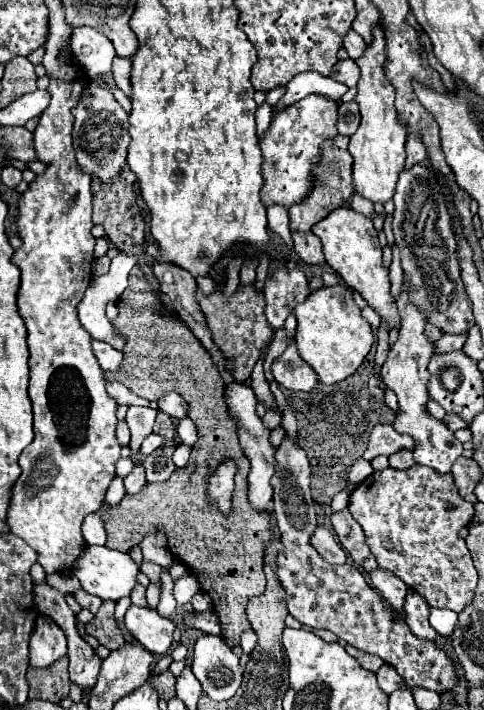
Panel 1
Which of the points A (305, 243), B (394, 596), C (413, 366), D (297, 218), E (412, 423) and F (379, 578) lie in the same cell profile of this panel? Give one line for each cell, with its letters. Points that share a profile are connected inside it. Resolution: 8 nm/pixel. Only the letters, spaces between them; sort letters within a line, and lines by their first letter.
A
B F
C E
D

